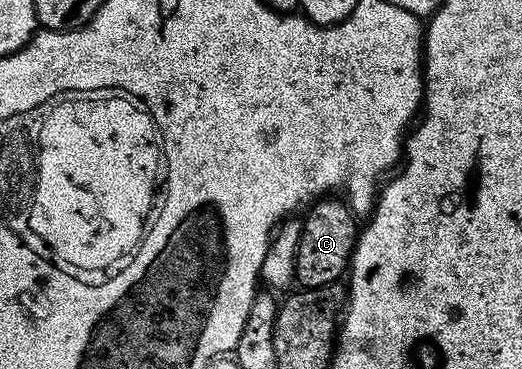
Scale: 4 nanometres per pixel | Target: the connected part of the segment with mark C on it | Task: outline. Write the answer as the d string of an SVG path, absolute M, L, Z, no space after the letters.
M320 197L307 208L308 216L303 216L302 237L298 241L298 253L296 254L295 282L301 288L326 287L337 282L340 274L343 276L349 270L352 261L352 251L356 248L356 236L358 234L358 219L353 208L349 207L343 198Z

